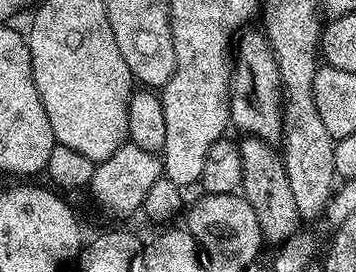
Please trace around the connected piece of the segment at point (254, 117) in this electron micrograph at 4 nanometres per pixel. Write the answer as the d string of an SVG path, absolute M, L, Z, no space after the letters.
M247 27L238 34L237 40L233 45L234 60L231 62L231 125L234 128L245 129L243 130L246 134L254 137L261 137L264 139L279 139L283 135L283 90L279 87L279 68L277 67L277 59L275 58L275 52L273 47L269 43L267 34L263 32L262 28Z

